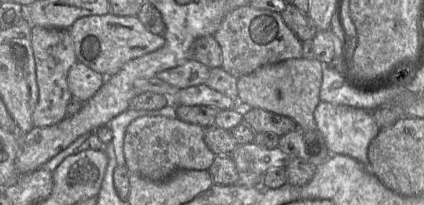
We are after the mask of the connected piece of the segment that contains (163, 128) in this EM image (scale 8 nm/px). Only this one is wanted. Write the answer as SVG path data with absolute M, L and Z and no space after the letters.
M142 116L126 128L123 151L129 173L152 181L162 181L178 170L208 170L215 154L204 140L205 128L178 118Z

